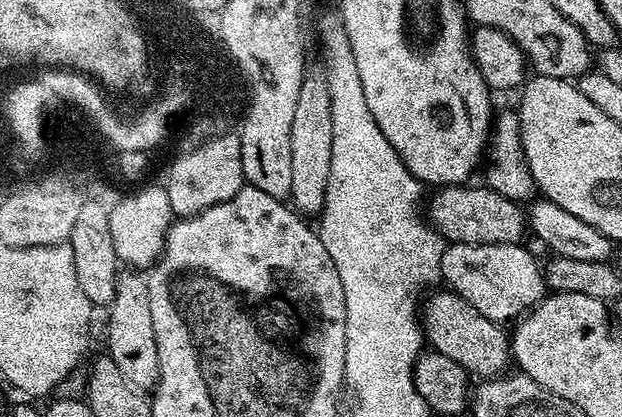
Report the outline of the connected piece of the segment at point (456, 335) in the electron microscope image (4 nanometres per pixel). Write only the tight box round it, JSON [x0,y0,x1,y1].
[420,291,512,379]

